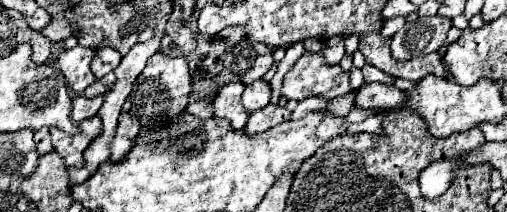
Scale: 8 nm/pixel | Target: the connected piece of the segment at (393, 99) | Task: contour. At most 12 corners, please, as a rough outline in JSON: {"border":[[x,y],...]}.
{"border":[[394,85],[350,89],[356,107],[386,109],[406,99]]}

